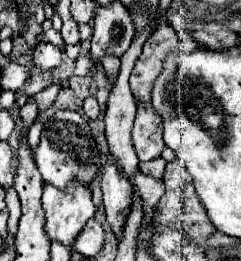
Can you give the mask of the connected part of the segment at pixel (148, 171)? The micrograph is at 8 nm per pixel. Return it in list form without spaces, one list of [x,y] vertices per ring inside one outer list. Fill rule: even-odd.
[[[157,157],[157,159],[151,159],[151,161],[145,161],[139,165],[139,171],[143,175],[151,175],[155,179],[161,179],[163,177],[163,171],[165,171],[165,165],[167,161],[163,157]]]

